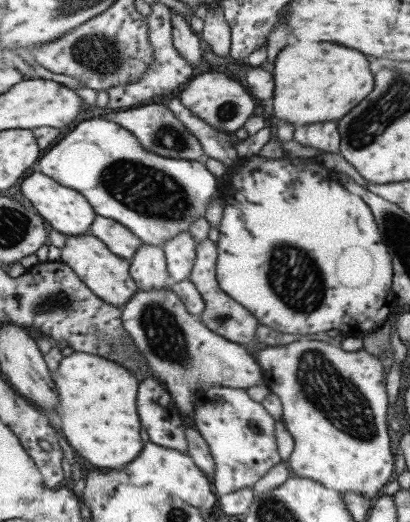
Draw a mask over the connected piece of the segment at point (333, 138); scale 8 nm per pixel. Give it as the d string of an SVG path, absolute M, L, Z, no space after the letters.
M338 122L309 124L309 126L295 128L294 143L322 150L323 153L340 152L342 137Z

